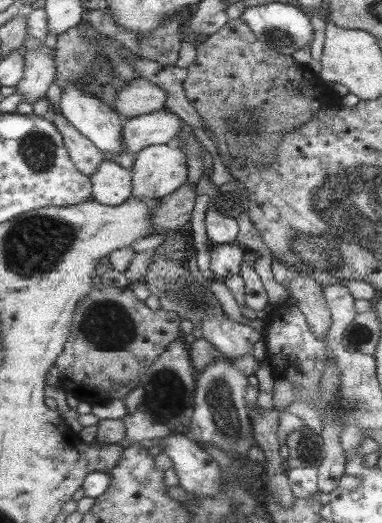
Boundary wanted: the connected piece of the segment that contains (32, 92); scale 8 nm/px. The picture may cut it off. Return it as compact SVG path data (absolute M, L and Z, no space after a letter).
M46 45L35 50L27 50L24 56L25 76L17 85L16 92L25 96L21 102L32 104L36 99L46 97L50 85L56 81L57 63Z

